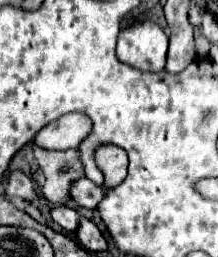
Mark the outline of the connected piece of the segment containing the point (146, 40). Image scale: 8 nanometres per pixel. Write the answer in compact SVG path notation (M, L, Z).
M139 22L121 30L117 58L143 72L161 72L167 56L167 34L153 22Z

